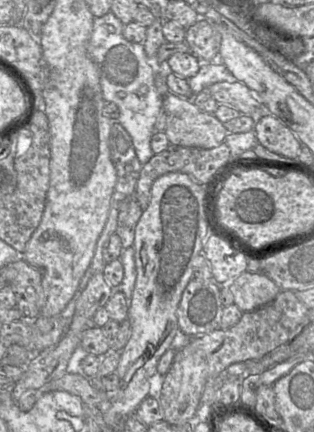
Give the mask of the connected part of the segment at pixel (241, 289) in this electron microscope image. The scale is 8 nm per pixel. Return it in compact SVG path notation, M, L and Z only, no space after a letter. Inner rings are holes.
M244 271L229 283L234 304L243 312L254 311L271 303L281 289L263 273Z

